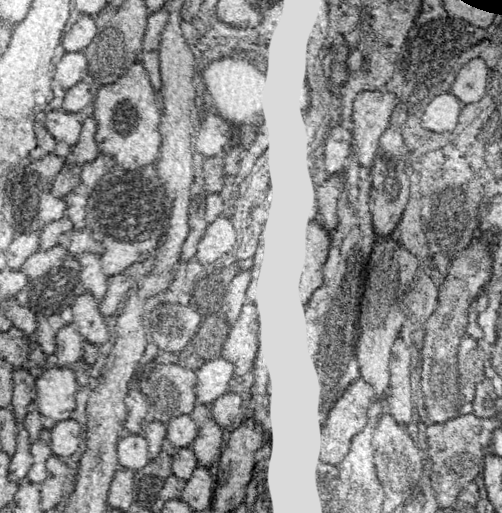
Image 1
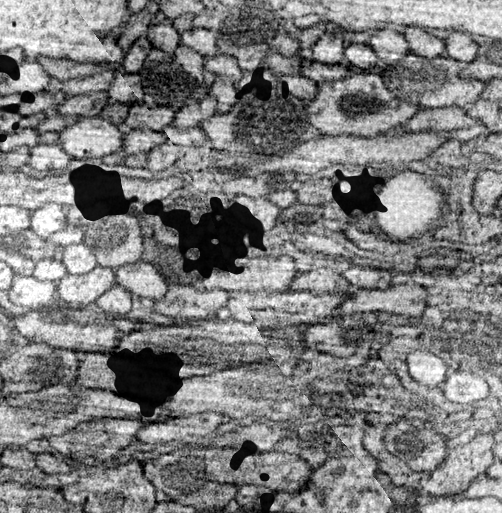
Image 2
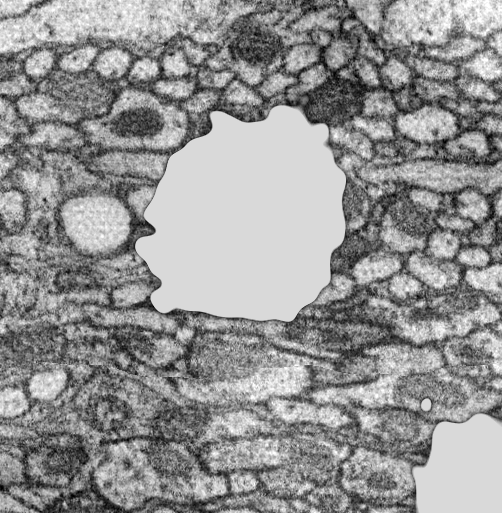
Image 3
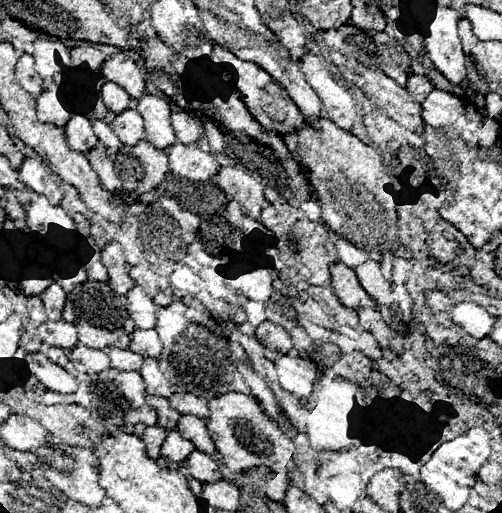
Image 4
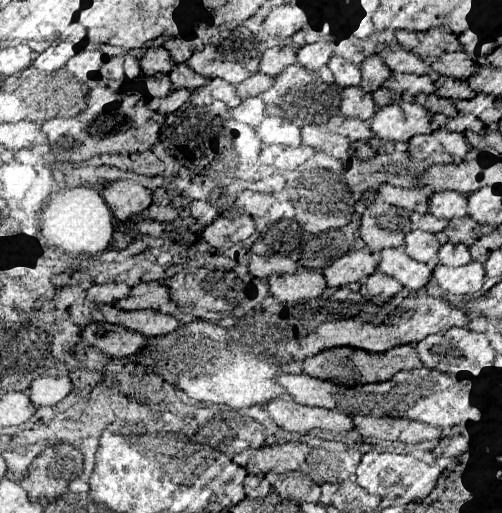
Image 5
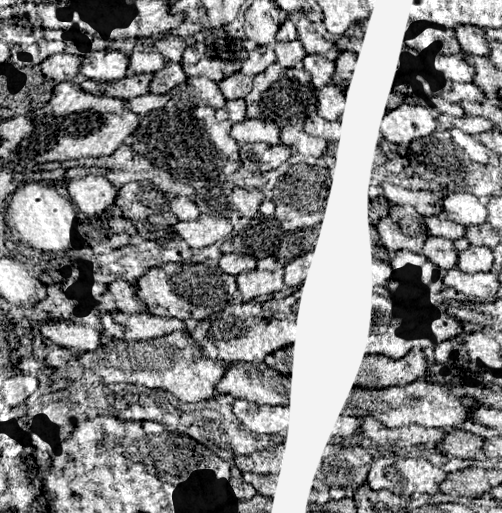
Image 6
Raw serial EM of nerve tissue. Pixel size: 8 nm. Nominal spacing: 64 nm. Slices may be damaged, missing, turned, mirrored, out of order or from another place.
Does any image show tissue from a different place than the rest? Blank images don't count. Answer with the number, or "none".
none

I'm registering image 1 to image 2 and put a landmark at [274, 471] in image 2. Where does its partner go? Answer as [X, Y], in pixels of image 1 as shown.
[461, 294]

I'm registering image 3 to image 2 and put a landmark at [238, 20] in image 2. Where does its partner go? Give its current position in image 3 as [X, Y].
[267, 36]

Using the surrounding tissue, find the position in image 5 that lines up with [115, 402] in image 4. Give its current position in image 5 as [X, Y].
[233, 48]

